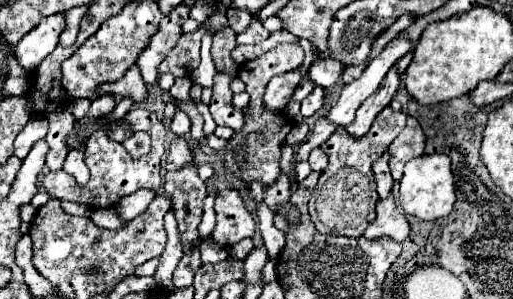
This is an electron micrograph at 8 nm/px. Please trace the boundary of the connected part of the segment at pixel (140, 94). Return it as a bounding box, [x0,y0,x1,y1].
[97,63,147,103]

